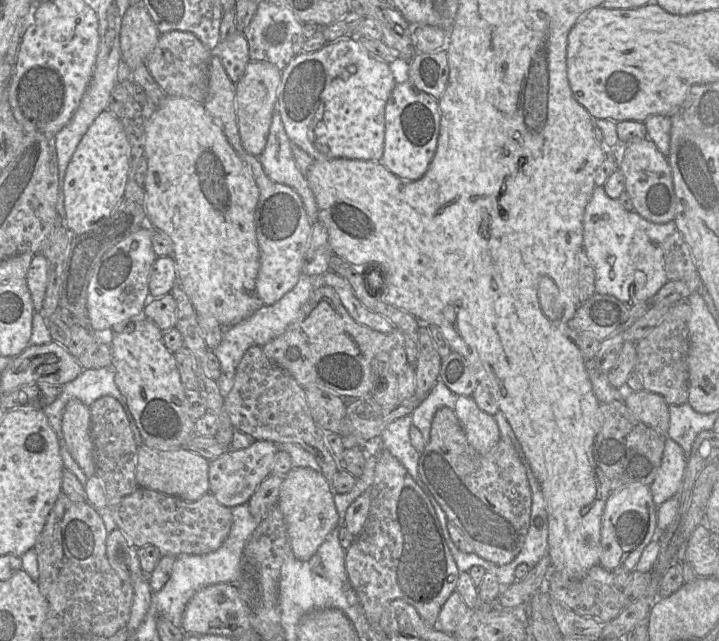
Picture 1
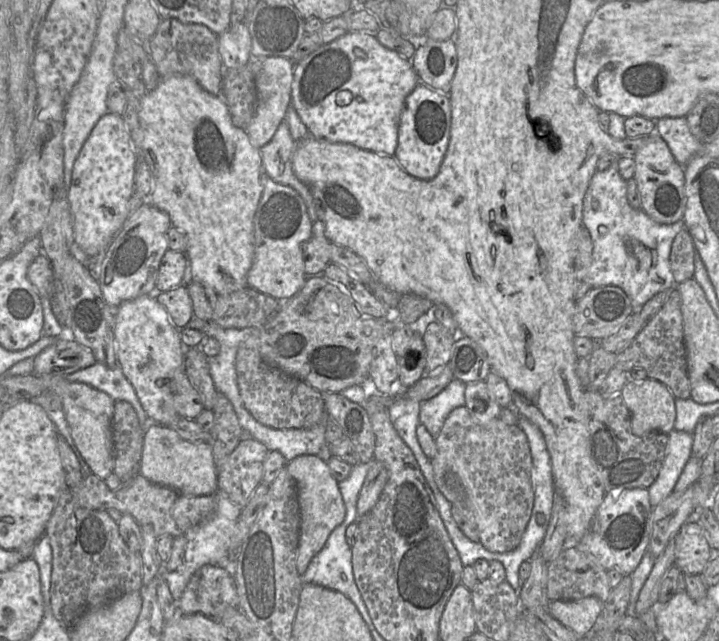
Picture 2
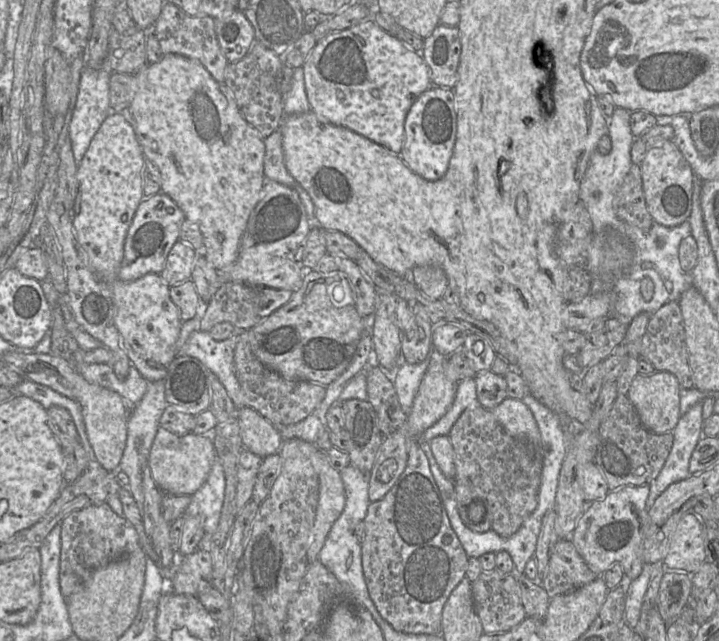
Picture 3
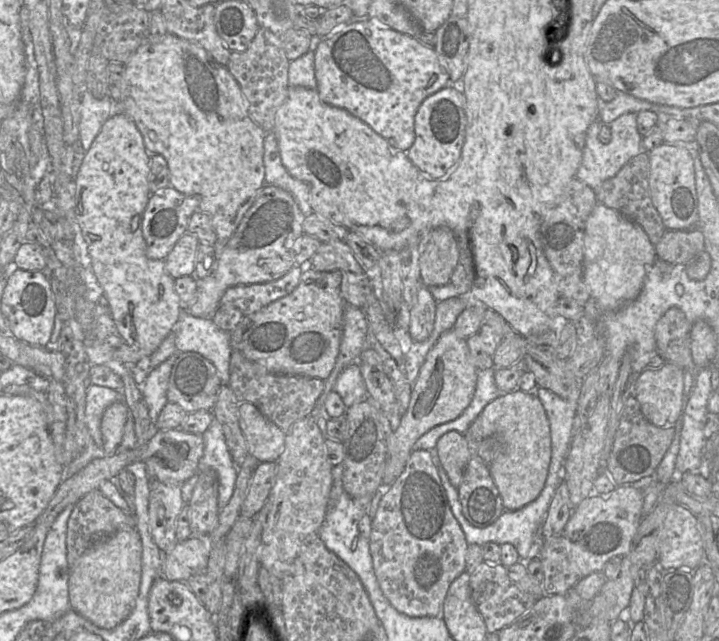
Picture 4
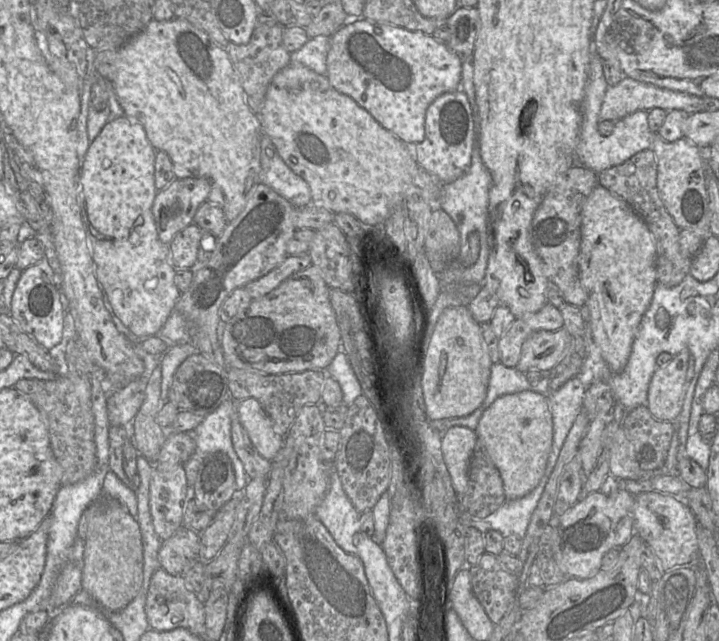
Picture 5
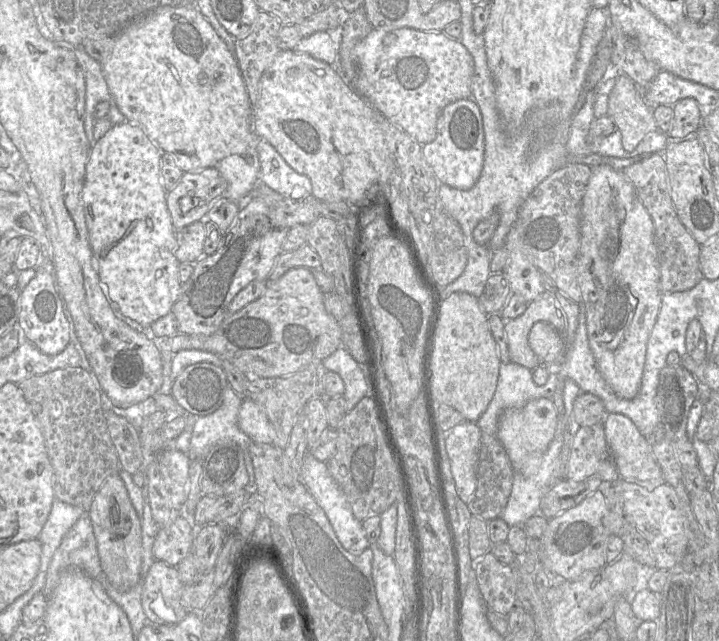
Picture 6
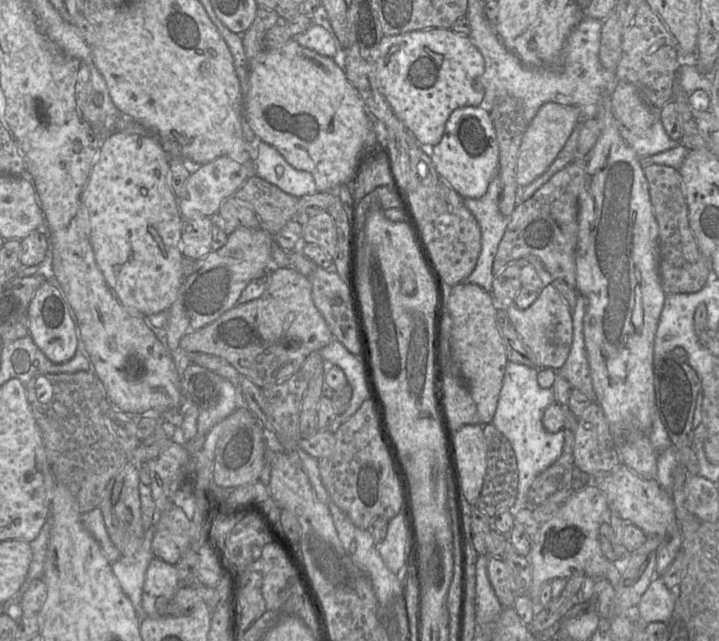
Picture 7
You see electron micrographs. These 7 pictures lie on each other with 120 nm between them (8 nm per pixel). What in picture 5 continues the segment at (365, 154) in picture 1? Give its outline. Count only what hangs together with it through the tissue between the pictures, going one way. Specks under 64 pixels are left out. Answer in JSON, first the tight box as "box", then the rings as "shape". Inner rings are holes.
{"box":[326,19,462,149],"shape":[[[360,19],[354,23],[340,27],[329,40],[329,50],[327,54],[326,76],[331,85],[340,93],[345,94],[355,100],[361,107],[367,110],[374,119],[386,130],[399,138],[403,143],[412,149],[425,138],[425,114],[429,105],[440,95],[461,89],[462,80],[462,59],[445,43],[434,39],[432,35],[422,32],[409,31],[392,24],[377,22],[375,20]]]}

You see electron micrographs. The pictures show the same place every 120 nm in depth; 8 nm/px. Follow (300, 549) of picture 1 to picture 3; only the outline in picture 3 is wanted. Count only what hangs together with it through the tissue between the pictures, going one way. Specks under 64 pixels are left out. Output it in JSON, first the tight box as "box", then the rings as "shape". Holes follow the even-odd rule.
{"box":[307,450,346,564],"shape":[[[317,450],[311,455],[311,462],[319,478],[319,499],[307,549],[308,564],[317,560],[333,523],[341,515],[346,503],[340,472],[331,466],[327,453]]]}

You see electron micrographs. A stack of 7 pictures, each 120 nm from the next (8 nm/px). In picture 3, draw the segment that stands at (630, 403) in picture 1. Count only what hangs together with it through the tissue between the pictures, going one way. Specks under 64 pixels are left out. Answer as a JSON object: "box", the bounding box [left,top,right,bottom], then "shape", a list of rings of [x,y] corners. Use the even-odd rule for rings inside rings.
{"box":[627,371,681,434],"shape":[[[667,371],[637,374],[627,397],[643,425],[654,433],[663,434],[672,432],[681,416],[680,388],[676,376]]]}

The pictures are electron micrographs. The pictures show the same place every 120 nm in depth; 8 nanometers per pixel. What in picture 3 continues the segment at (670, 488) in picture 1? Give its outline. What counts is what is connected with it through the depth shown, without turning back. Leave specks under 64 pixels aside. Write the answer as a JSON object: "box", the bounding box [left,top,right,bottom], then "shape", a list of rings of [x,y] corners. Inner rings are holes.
{"box":[646,402,703,510],"shape":[[[703,402],[693,405],[672,431],[674,440],[671,451],[658,476],[649,484],[650,492],[646,501],[648,510],[658,496],[672,483],[688,478],[689,462],[693,450],[703,435]]]}

